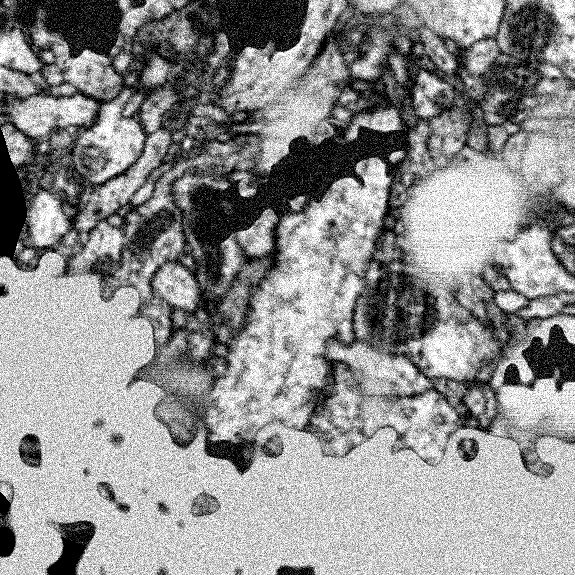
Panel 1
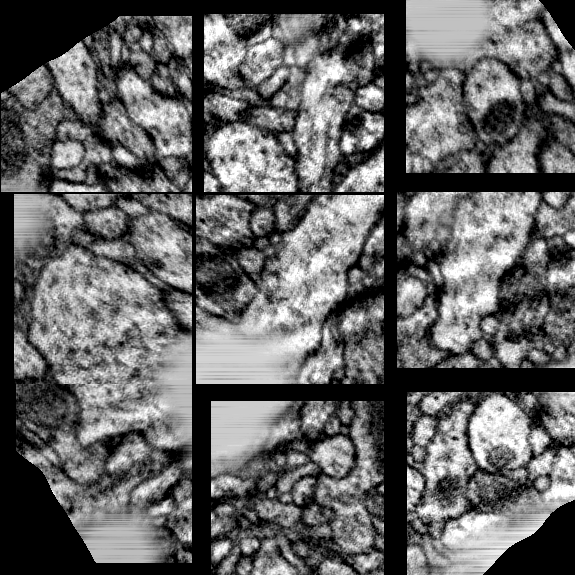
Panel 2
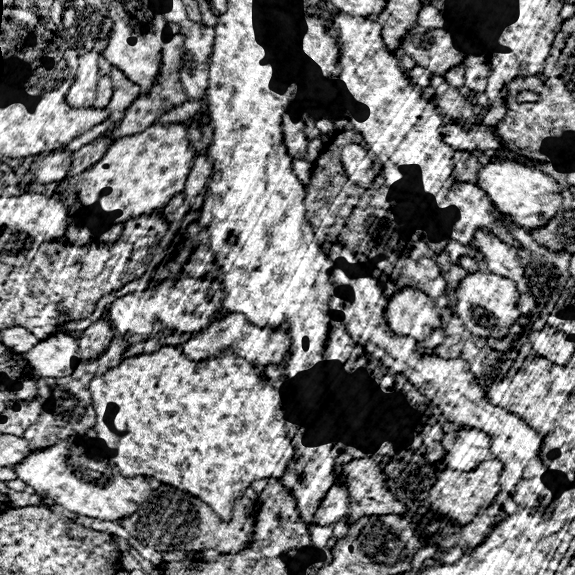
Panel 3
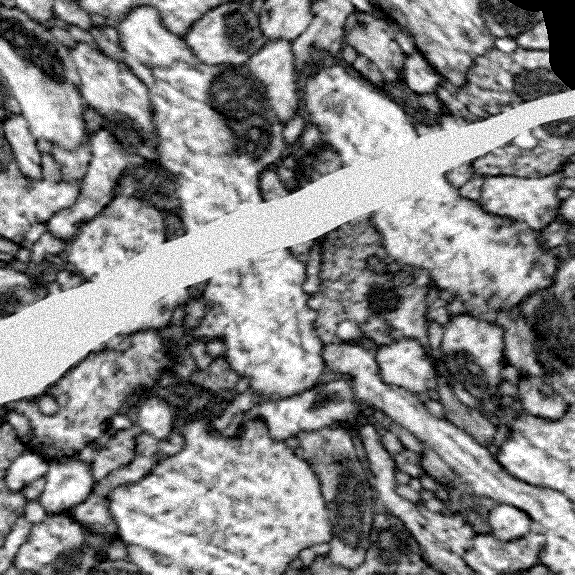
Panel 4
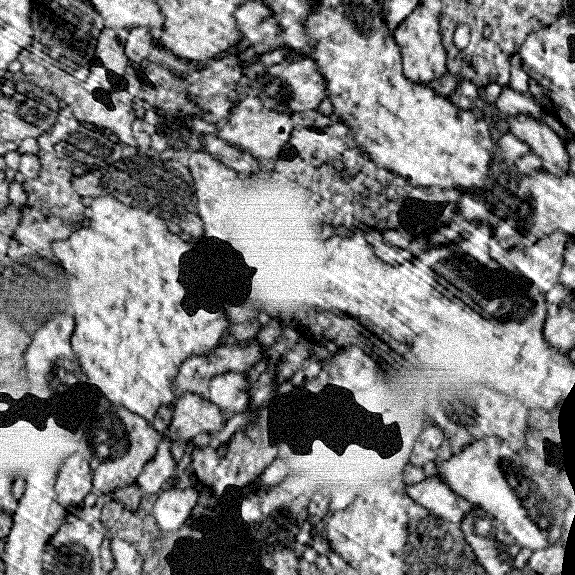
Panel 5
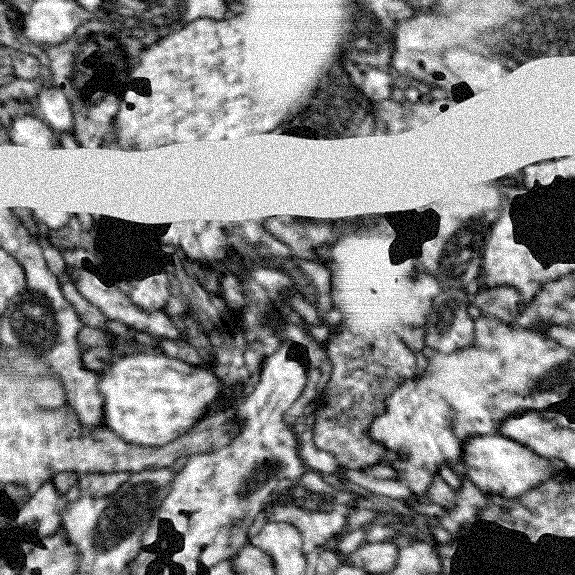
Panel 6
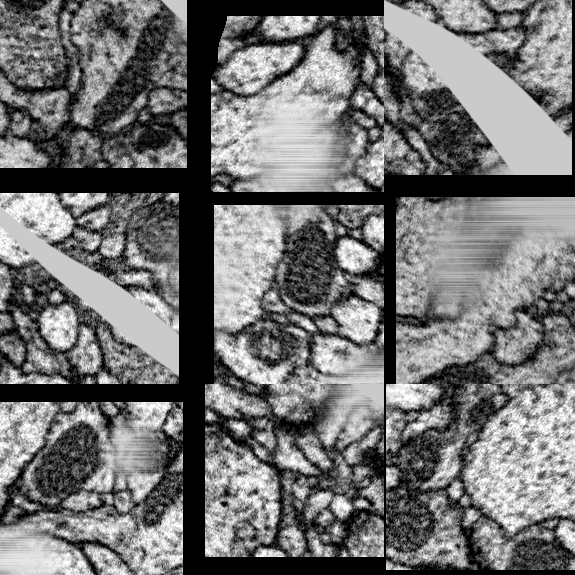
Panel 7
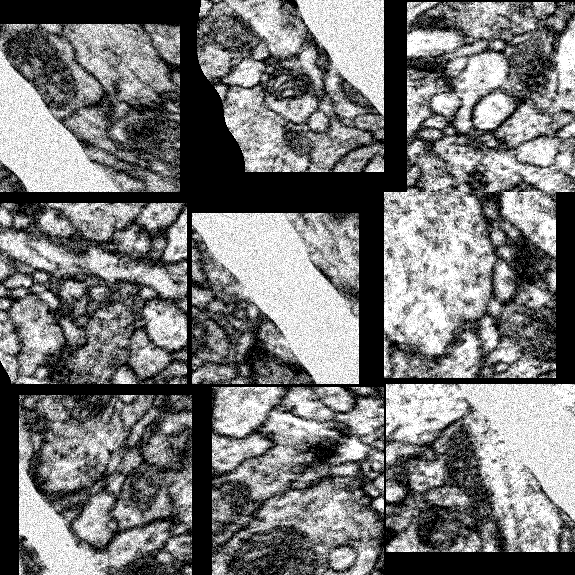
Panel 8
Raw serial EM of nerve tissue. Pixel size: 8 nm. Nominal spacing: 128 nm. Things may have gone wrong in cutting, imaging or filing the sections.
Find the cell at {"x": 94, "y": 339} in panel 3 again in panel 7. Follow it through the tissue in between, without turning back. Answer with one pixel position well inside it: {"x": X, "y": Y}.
{"x": 86, "y": 357}

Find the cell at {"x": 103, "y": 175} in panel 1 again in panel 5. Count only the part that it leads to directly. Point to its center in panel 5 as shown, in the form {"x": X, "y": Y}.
{"x": 421, "y": 51}

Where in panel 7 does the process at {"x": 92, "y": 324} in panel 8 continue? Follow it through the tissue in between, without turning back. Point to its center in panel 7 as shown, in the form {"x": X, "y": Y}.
{"x": 149, "y": 377}

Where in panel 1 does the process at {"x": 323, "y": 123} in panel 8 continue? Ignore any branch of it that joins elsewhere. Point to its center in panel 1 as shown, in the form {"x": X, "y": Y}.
{"x": 512, "y": 156}

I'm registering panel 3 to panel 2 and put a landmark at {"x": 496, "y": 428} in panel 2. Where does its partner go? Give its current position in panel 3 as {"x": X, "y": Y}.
{"x": 512, "y": 201}

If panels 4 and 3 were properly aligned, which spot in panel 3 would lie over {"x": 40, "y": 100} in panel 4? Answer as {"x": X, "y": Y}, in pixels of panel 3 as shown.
{"x": 121, "y": 27}

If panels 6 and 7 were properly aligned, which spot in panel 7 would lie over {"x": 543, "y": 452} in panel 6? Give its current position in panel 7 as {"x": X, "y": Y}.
{"x": 247, "y": 52}

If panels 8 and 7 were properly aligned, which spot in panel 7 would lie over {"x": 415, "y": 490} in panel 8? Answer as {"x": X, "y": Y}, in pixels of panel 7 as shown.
{"x": 1, "y": 308}

